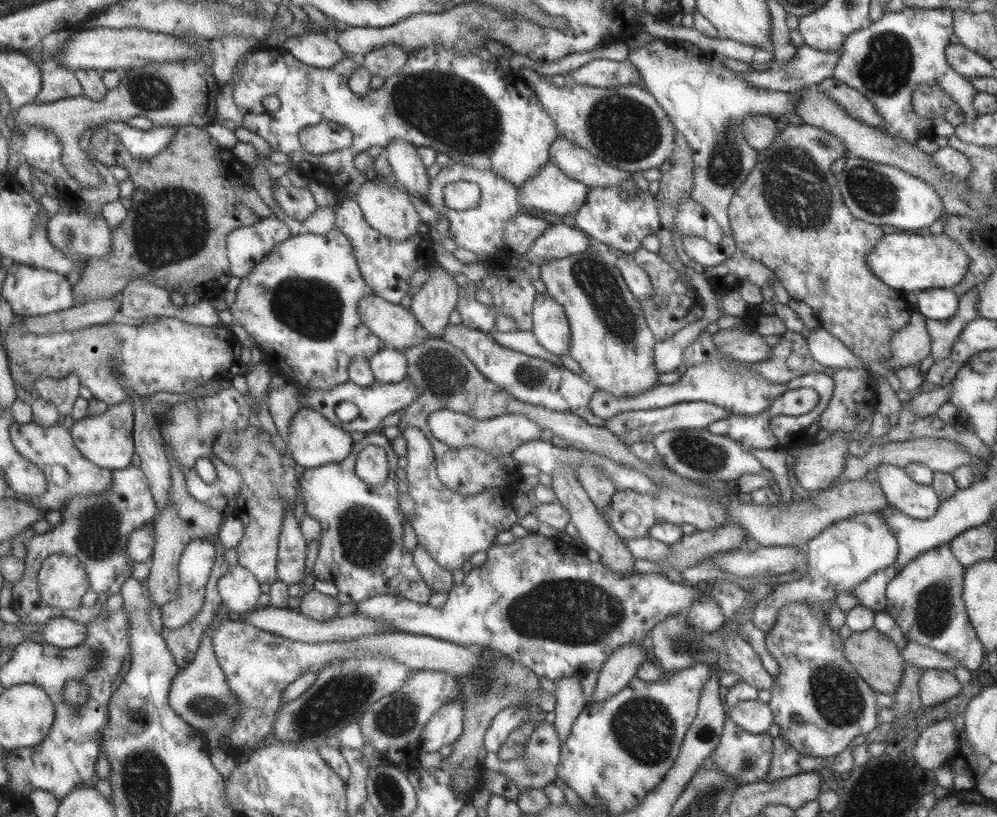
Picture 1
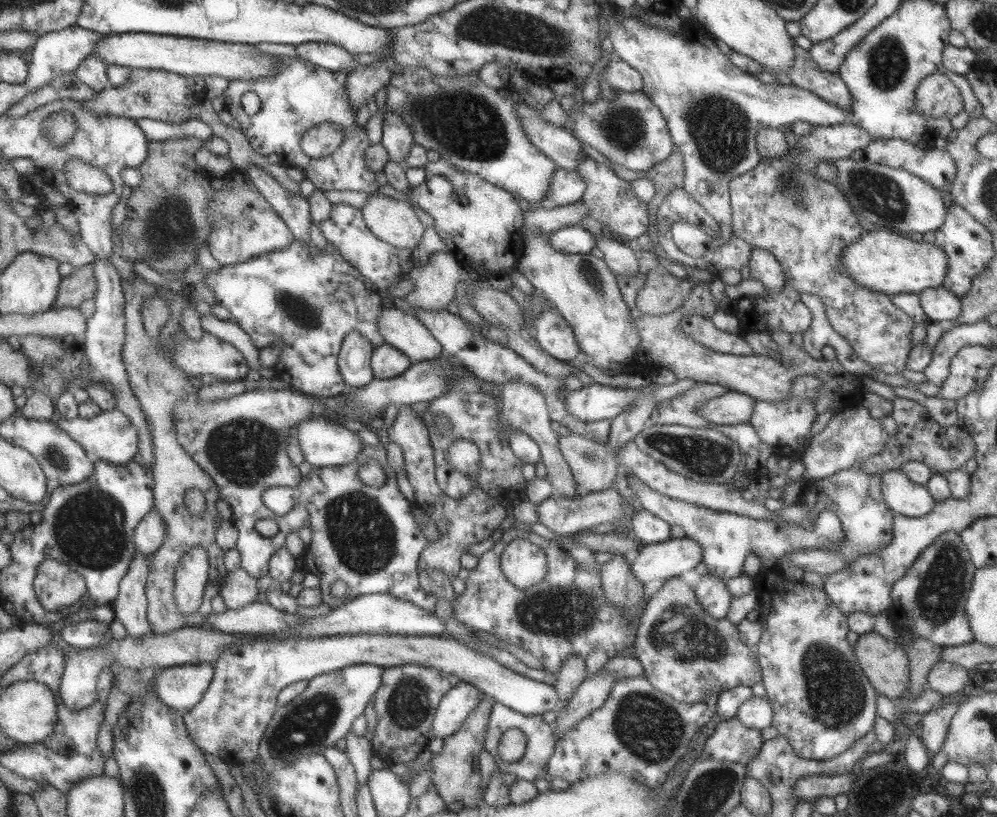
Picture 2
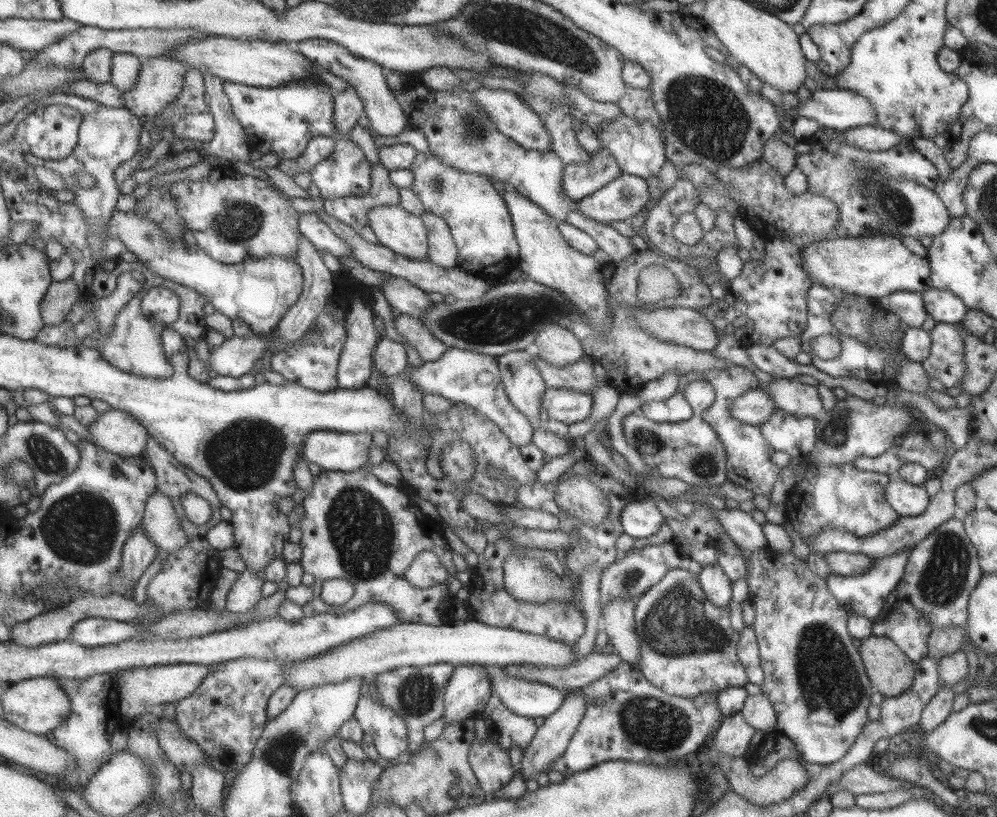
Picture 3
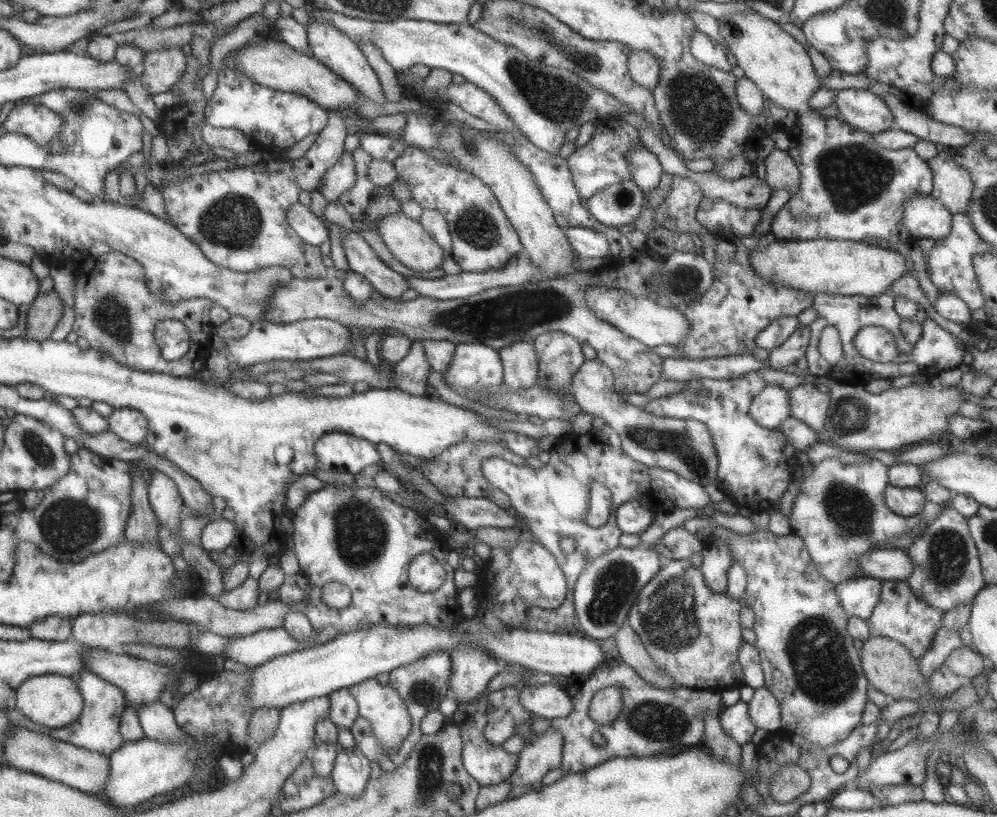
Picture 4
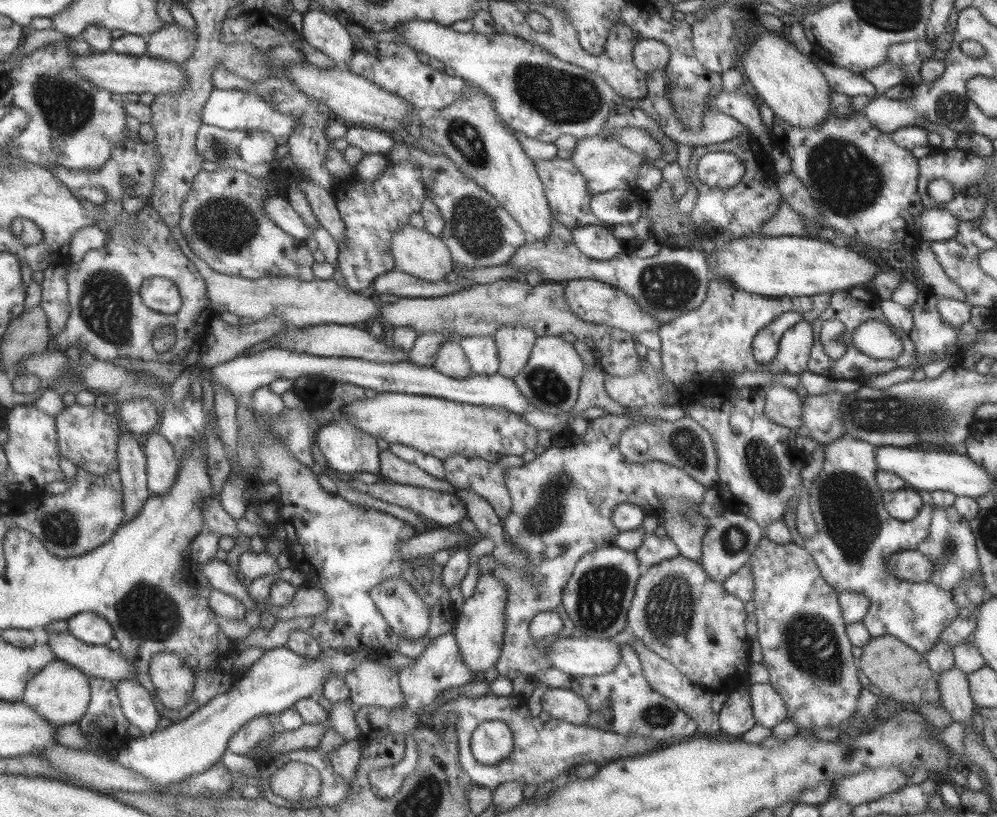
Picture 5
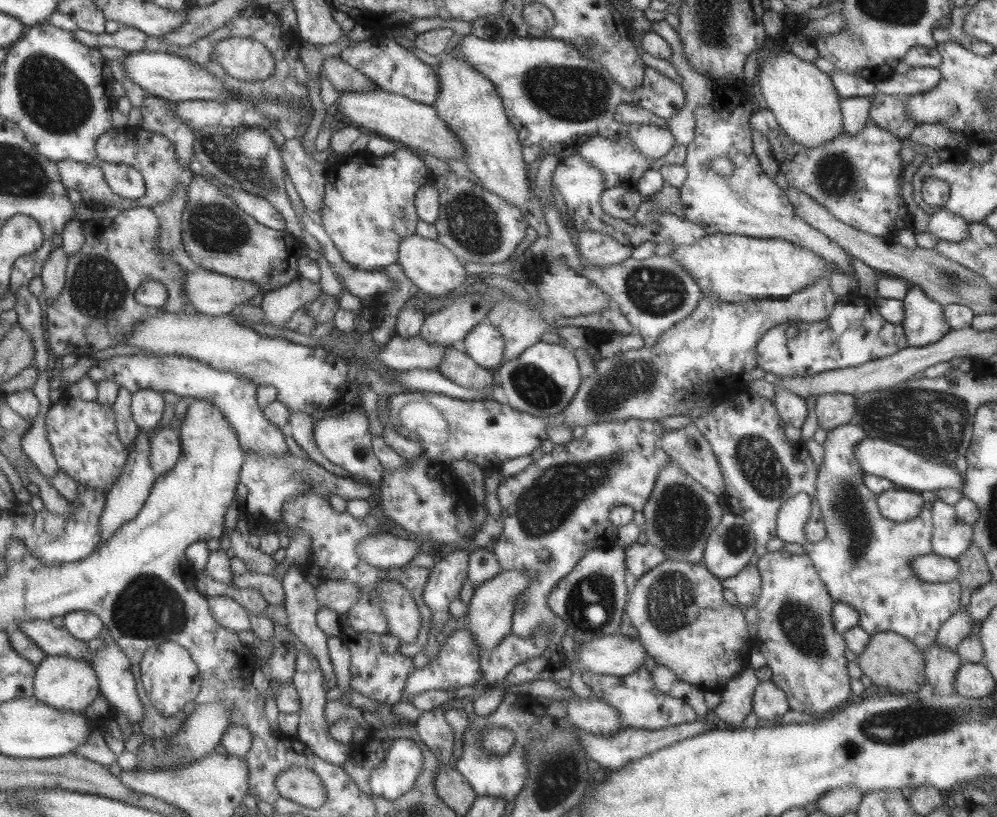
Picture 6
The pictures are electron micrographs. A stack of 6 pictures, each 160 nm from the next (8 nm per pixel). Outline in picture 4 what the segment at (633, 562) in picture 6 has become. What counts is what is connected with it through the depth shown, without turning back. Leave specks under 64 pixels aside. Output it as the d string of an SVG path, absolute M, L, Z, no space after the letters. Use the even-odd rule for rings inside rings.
M683 527L673 528L665 532L658 545L653 546L652 550L659 557L659 564L663 566L670 560L683 560L691 556L691 553L699 553L704 549L705 541L699 541L693 535L687 533Z

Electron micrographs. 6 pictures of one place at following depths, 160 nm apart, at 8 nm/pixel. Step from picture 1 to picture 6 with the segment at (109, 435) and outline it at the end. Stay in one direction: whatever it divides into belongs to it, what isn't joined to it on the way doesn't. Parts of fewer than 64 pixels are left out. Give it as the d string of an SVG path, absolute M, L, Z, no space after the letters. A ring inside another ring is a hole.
M145 388L131 393L130 408L138 428L150 433L158 428L165 402L158 391Z

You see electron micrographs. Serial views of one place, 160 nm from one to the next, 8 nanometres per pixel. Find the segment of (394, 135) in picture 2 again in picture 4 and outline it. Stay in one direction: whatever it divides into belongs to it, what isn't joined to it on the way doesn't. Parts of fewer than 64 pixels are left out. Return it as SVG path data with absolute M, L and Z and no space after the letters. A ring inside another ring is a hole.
M311 21L306 26L306 35L309 43L309 55L315 58L317 62L327 66L337 76L344 78L348 83L351 83L357 92L367 100L373 100L377 103L384 101L381 85L373 72L372 67L369 67L367 60L363 57L363 53L346 34L343 34L338 28L325 21Z

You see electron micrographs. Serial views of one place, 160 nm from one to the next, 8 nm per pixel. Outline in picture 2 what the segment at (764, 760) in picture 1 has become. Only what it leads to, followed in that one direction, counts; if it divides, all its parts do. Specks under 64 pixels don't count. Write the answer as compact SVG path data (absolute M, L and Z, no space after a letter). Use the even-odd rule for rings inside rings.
M737 717L720 719L716 728L705 740L700 759L714 759L739 763L743 766L758 756L763 740L759 731L743 727Z

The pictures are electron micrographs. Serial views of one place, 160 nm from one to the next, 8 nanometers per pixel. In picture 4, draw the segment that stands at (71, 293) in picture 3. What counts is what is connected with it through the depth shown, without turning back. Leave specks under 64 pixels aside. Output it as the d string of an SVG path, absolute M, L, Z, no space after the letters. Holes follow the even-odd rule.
M53 290L39 296L29 312L27 334L24 338L39 342L51 339L63 316L65 316L65 306L57 292Z

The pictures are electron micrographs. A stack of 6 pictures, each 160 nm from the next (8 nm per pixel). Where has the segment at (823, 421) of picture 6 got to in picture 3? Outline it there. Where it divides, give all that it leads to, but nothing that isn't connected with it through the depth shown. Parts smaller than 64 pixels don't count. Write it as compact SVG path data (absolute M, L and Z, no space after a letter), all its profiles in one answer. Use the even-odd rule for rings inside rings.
M797 377L776 378L766 385L759 385L767 392L777 409L793 416L816 418L822 411L821 398L817 388L801 384Z

